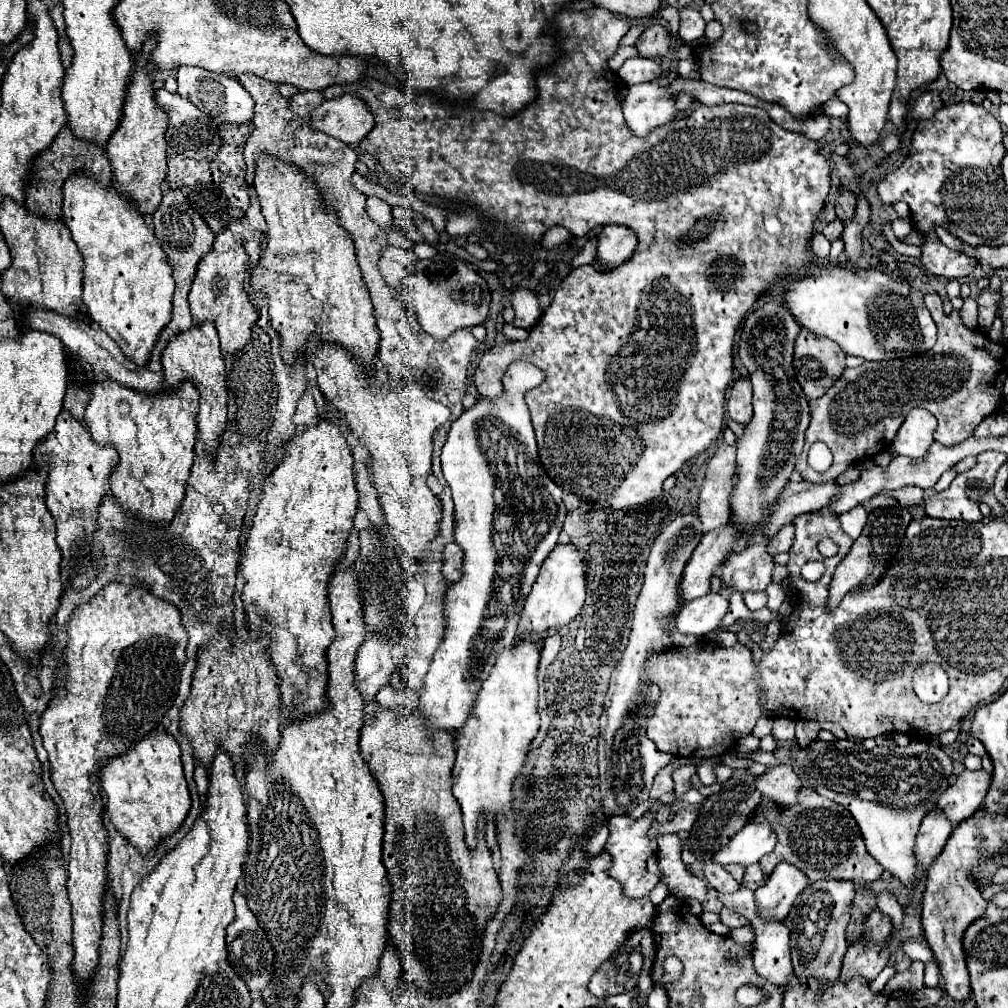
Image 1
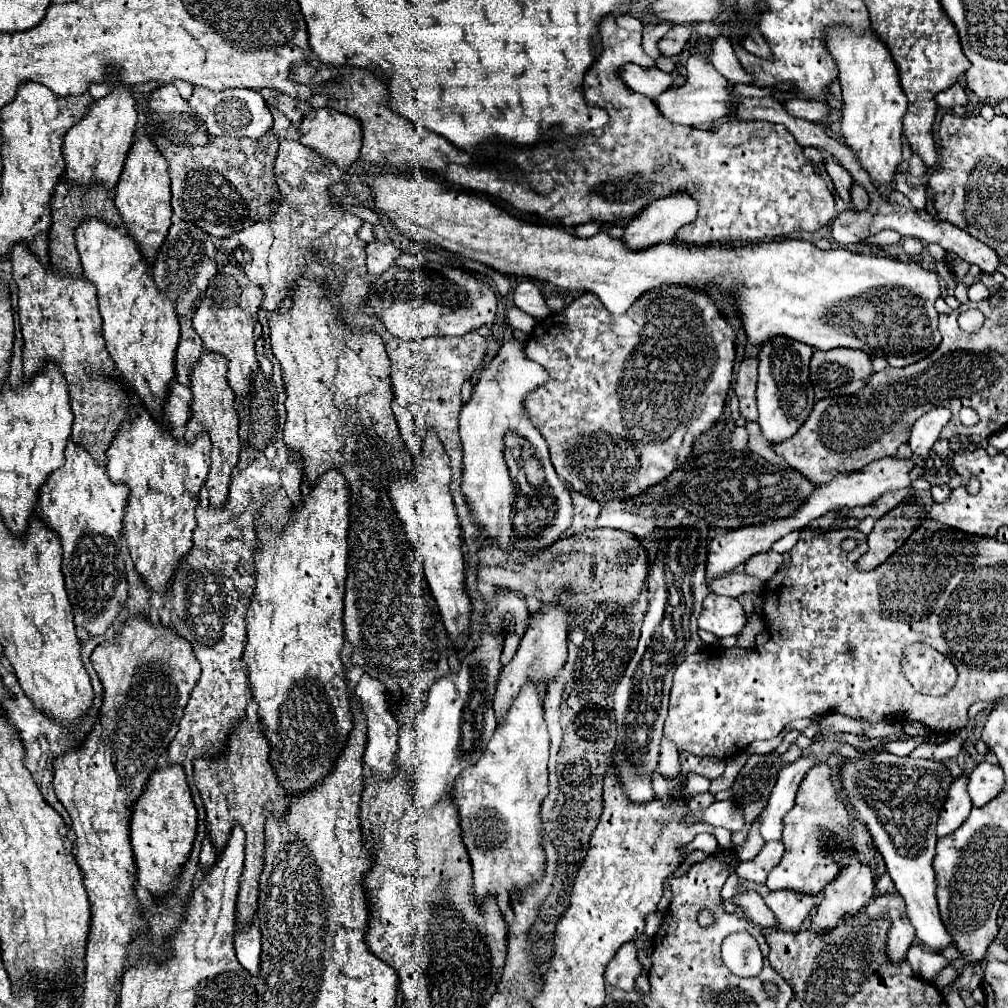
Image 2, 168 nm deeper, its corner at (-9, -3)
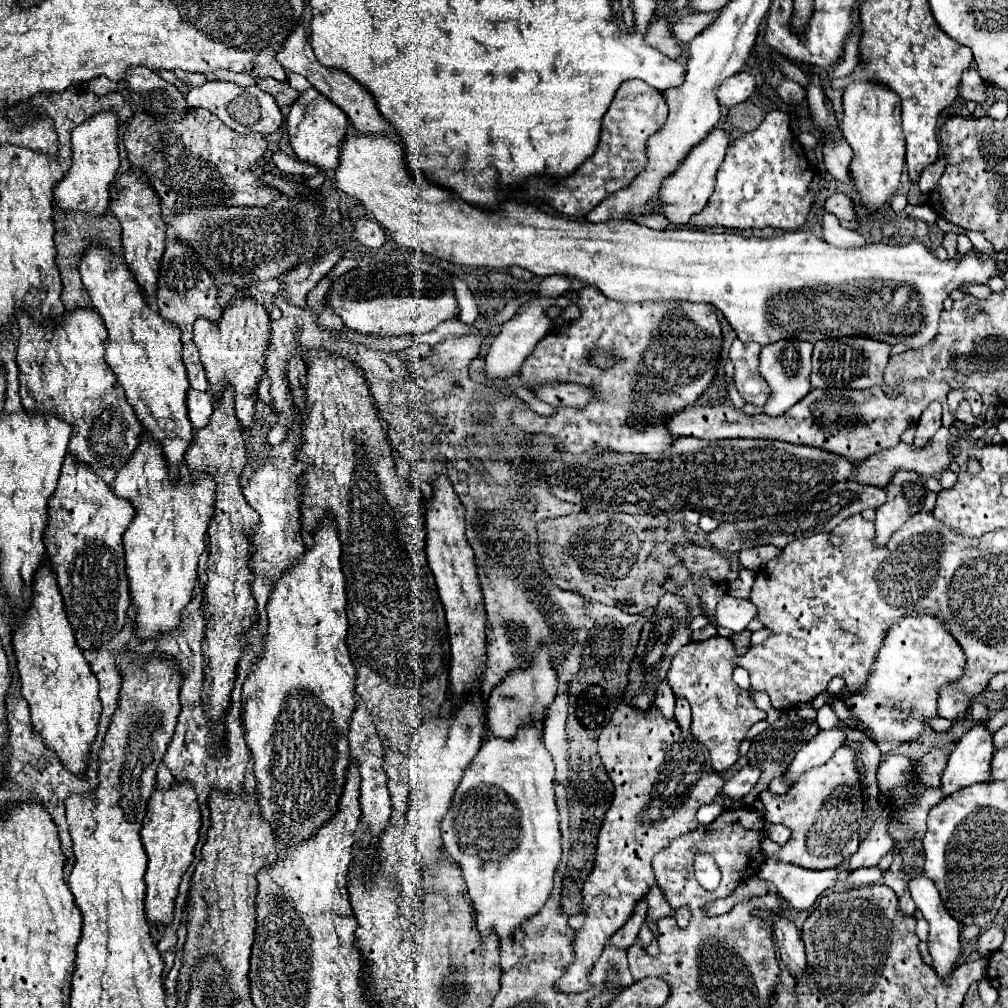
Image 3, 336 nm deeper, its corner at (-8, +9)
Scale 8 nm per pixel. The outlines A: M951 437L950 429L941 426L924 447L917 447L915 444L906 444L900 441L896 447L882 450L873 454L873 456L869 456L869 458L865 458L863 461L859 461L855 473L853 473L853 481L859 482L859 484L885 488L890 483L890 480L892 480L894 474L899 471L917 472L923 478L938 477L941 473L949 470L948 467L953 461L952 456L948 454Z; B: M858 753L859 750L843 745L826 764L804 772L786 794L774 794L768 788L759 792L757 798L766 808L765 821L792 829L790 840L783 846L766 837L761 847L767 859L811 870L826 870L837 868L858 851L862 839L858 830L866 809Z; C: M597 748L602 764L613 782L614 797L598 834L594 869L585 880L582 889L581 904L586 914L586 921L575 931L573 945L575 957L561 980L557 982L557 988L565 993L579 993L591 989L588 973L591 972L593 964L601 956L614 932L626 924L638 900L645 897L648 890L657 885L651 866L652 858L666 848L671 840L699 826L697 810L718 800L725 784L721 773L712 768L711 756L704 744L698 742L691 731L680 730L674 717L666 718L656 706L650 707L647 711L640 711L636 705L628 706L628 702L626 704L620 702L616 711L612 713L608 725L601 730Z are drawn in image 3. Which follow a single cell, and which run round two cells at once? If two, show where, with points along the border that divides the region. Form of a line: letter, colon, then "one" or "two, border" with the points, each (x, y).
A: one
B: one
C: one

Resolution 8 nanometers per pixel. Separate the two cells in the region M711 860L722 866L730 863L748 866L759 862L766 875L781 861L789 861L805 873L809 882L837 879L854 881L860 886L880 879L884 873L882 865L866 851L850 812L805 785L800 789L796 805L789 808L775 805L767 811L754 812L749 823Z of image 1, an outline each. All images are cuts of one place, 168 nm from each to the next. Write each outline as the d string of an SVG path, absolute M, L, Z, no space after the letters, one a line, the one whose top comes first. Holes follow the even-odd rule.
M805 785L800 789L796 805L789 808L775 805L767 811L754 812L750 819L770 823L777 833L774 852L758 861L766 875L772 873L781 861L792 862L805 873L809 882L837 879L854 881L861 886L880 879L884 873L882 865L866 851L864 839L850 812Z
M750 819L711 860L722 866L730 863L748 866L760 861L764 855L774 852L777 841L776 830L770 823Z

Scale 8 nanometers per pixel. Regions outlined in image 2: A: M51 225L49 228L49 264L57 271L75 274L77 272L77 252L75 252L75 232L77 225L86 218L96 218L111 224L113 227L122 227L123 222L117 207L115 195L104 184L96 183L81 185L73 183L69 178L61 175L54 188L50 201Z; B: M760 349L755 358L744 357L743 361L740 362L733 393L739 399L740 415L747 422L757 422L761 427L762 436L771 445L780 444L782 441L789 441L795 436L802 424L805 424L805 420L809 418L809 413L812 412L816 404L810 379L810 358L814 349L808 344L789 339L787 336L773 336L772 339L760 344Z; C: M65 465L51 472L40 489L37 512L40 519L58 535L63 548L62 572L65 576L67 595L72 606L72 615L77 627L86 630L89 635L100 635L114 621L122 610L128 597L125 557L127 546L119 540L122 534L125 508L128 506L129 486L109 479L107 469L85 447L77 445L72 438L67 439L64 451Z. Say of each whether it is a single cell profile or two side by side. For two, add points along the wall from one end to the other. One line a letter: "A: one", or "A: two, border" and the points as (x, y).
A: one
B: two, border (756, 356), (756, 389), (756, 421)
C: one

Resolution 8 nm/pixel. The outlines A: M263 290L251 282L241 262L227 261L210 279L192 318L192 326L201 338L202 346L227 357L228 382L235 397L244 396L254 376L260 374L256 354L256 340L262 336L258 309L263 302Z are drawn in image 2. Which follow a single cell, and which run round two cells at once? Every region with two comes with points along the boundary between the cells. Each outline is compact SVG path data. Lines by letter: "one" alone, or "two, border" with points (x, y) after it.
A: one

